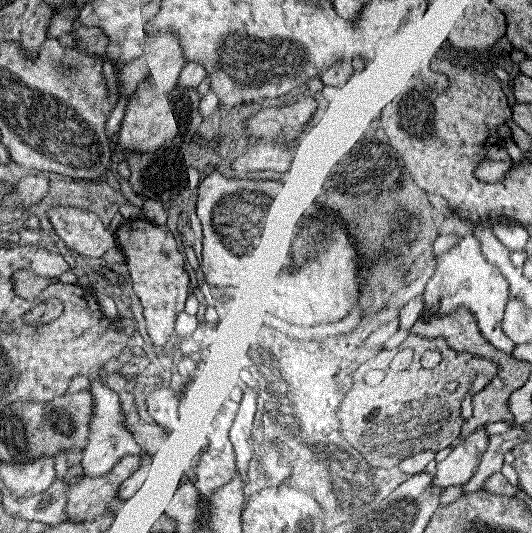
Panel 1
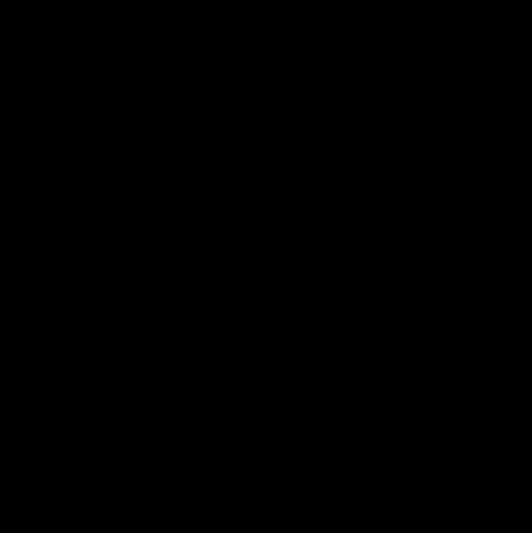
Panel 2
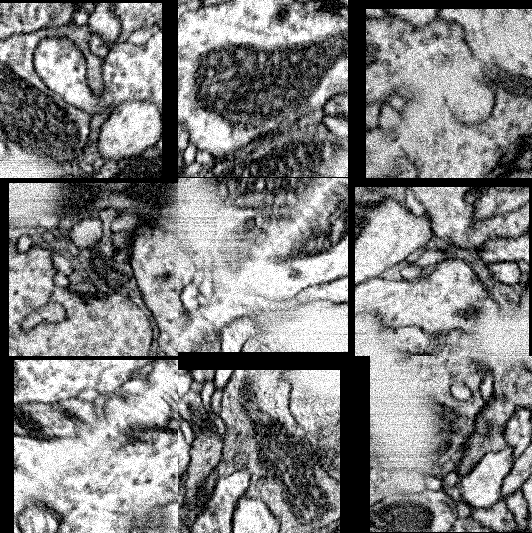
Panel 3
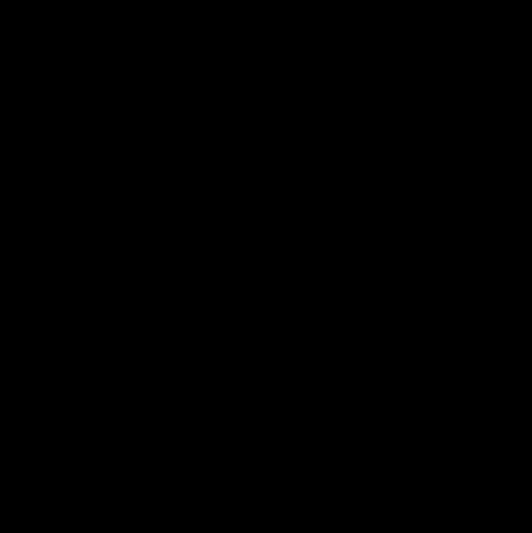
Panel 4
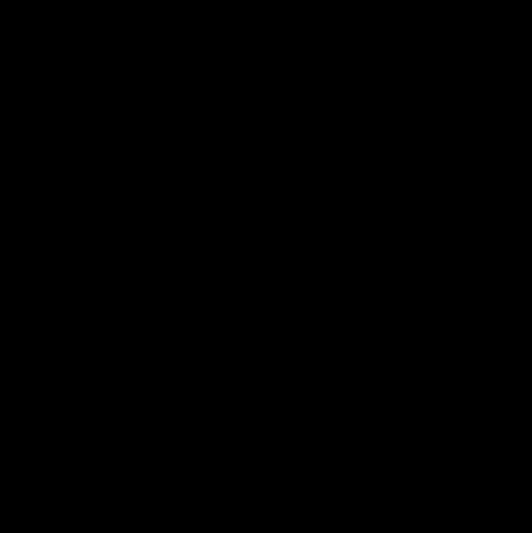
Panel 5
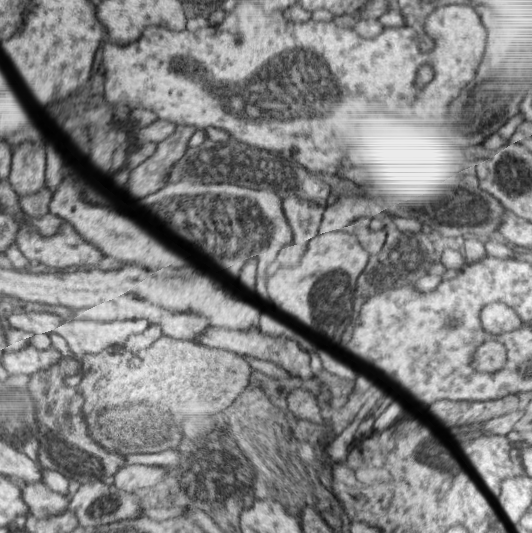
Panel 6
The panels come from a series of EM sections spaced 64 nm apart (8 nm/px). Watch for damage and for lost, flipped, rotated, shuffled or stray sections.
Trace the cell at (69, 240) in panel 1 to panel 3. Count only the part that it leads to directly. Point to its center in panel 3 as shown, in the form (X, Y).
(87, 234)

